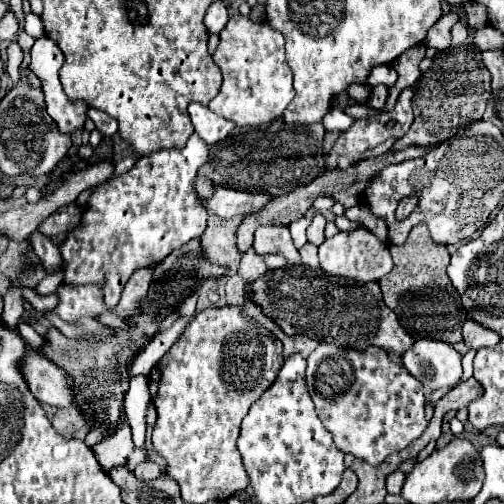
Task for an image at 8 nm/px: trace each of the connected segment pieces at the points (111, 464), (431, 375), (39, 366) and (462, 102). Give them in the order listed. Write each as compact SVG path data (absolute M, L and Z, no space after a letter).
M121 427L117 429L111 437L107 437L105 441L97 443L93 447L93 453L97 457L97 461L101 463L103 471L111 471L115 467L123 467L127 463L127 455L133 451L133 441L131 441L131 431L129 427Z
M419 339L401 359L405 369L431 391L455 387L461 381L461 355L443 341Z
M31 351L27 355L27 359L23 361L23 373L31 393L39 403L47 403L53 407L75 405L73 377L41 353Z
M463 23L453 25L451 45L433 57L431 67L413 85L413 113L415 121L411 129L393 145L399 151L407 145L435 145L455 137L463 127L483 119L483 113L491 101L491 75L481 61L481 51L475 47Z

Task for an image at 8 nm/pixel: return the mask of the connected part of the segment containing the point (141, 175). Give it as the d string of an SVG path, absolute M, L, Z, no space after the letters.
M191 135L183 149L163 149L157 153L153 151L151 155L137 159L137 163L125 175L119 175L113 181L99 185L87 201L89 209L83 215L83 225L61 243L61 255L65 261L65 283L101 283L105 277L105 303L107 307L115 307L123 285L135 269L145 267L151 261L161 261L171 251L199 237L205 231L207 213L203 207L197 205L195 177L197 169L207 161L207 155L209 147L197 135Z

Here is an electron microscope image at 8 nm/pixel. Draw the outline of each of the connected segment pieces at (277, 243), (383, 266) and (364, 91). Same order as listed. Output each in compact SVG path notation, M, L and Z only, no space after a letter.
M285 225L259 227L255 231L253 249L257 255L283 255L287 261L287 267L301 265L299 251L293 247L289 229Z
M359 227L353 231L341 231L335 237L327 239L323 245L319 245L319 263L325 275L337 275L337 277L353 279L353 281L363 281L363 283L379 281L393 267L393 259L391 259L387 243L379 241L365 227Z
M351 85L349 87L349 97L351 99L355 99L357 103L361 103L361 105L367 105L367 101L369 101L369 97L371 97L371 85Z

